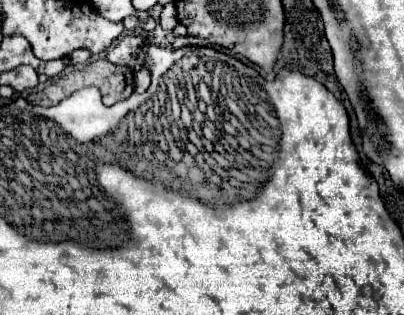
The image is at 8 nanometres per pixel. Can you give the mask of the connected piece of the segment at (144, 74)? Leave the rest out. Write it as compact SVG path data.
M142 67L140 71L134 73L134 91L144 93L148 89L148 85L150 85L150 73L148 73L148 69Z

